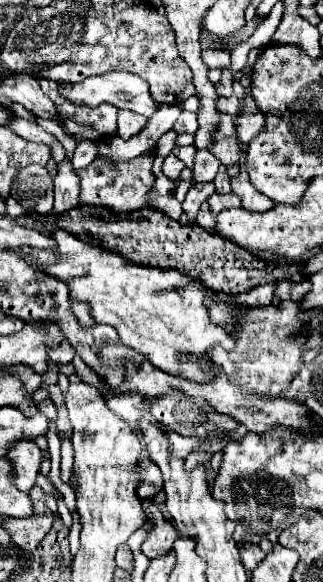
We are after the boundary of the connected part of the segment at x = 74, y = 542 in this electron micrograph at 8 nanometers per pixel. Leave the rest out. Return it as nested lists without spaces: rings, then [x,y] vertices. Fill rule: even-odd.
[[[77,511],[72,512],[72,517],[73,525],[70,529],[69,545],[71,554],[75,555],[79,550],[79,535],[81,532],[81,522]]]

